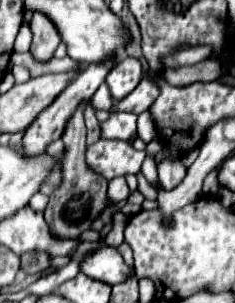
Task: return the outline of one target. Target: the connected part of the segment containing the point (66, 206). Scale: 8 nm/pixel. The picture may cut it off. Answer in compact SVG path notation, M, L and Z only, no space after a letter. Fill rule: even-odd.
M81 102L79 110L71 116L71 122L67 122L67 130L63 132L65 142L65 160L63 160L63 184L61 188L51 196L49 206L45 210L45 220L51 228L51 232L65 236L65 238L77 238L83 230L91 228L93 218L107 206L107 178L103 178L99 172L93 172L85 162L85 120L83 112L89 102Z

